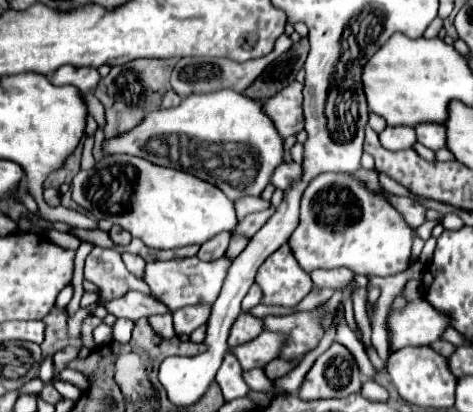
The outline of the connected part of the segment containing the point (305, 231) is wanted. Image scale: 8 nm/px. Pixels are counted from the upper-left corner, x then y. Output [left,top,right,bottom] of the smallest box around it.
[291,174,413,276]

